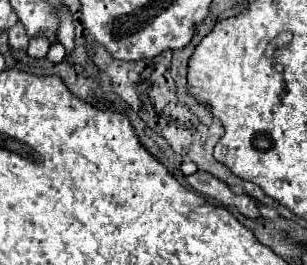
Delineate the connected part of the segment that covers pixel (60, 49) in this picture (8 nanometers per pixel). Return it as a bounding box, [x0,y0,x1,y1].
[46,41,66,64]

